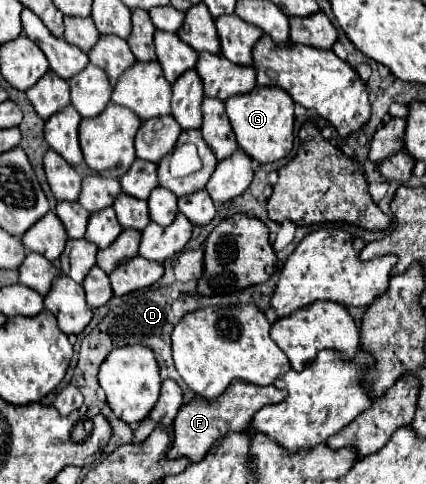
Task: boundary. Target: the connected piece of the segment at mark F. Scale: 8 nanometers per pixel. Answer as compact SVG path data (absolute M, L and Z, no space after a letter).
M236 379L214 401L208 401L208 399L202 399L202 397L192 399L188 405L184 405L178 411L178 415L174 419L174 425L172 425L172 429L174 429L174 441L172 441L172 447L168 451L168 457L170 459L186 457L192 463L198 463L208 453L208 449L212 447L212 443L216 439L220 439L226 433L246 431L246 427L248 427L248 423L250 423L250 419L254 417L256 411L260 411L266 405L280 403L284 397L286 397L286 391L274 389L272 385L270 387L254 387L254 385L246 383L246 381Z

